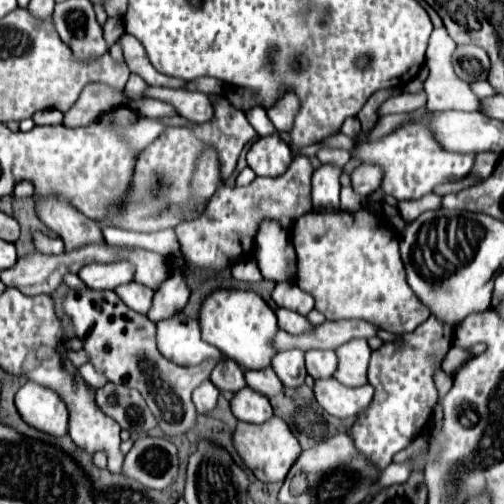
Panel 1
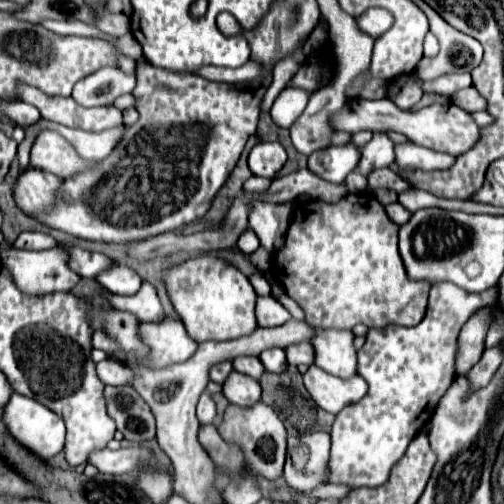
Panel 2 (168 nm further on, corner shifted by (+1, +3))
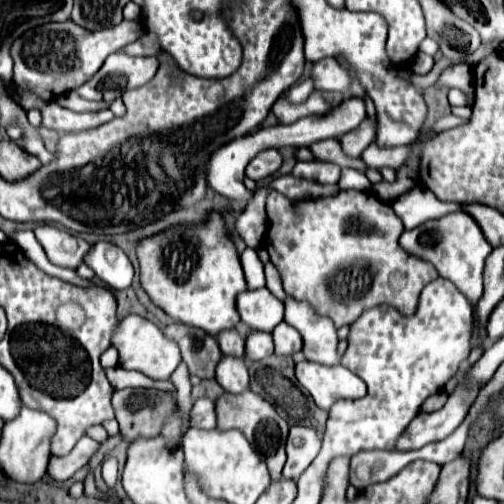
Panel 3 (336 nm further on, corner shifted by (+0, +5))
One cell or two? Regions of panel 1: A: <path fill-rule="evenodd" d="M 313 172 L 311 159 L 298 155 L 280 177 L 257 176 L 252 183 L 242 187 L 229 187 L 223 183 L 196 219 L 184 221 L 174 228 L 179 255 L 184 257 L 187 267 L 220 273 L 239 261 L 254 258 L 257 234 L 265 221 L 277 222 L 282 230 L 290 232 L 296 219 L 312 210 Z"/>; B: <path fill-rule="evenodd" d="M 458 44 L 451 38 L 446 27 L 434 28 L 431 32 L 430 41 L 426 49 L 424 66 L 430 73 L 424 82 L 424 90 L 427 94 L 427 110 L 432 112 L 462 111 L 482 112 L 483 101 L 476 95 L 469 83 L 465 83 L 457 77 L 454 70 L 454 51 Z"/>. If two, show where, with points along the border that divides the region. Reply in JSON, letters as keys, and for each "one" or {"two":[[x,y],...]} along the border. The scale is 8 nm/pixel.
{"A":"one","B":"one"}

